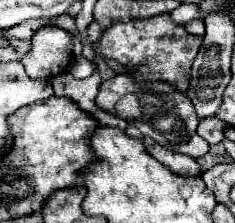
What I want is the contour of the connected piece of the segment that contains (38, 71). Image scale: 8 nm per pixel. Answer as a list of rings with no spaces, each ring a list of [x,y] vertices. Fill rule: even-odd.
[[[43,26],[31,36],[31,50],[23,56],[21,64],[25,66],[31,78],[53,78],[57,72],[63,72],[73,58],[73,38],[59,26]]]

